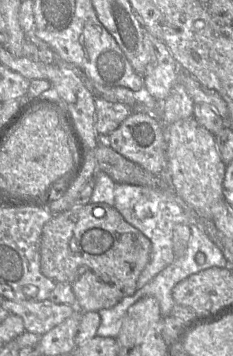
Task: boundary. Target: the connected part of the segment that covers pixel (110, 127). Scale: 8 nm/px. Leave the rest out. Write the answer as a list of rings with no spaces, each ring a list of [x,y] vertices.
[[[95,98],[95,129],[98,136],[108,137],[133,111],[133,107],[124,103]]]

